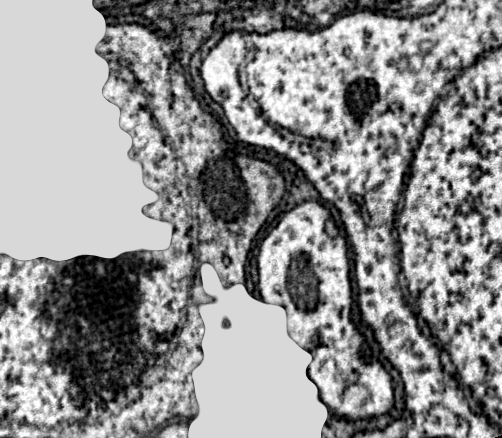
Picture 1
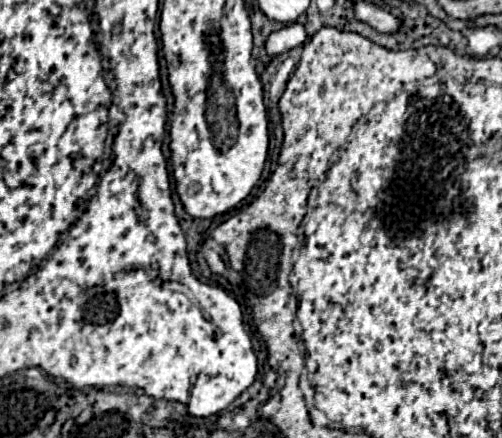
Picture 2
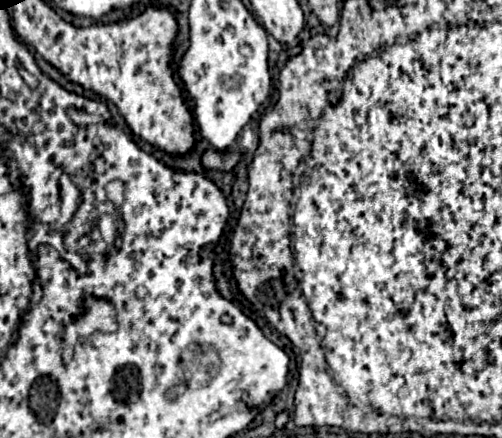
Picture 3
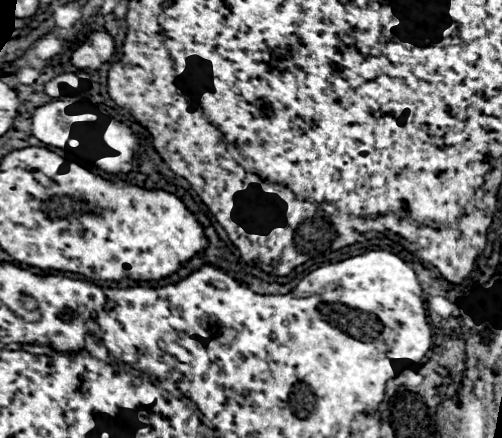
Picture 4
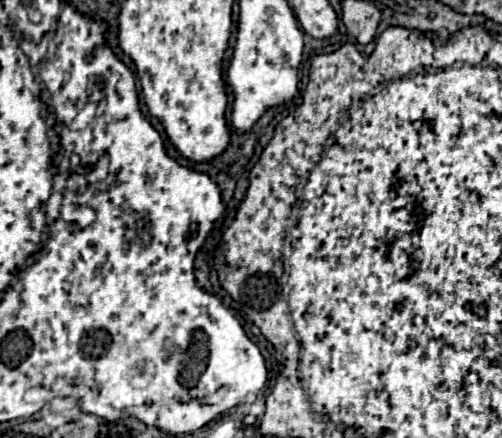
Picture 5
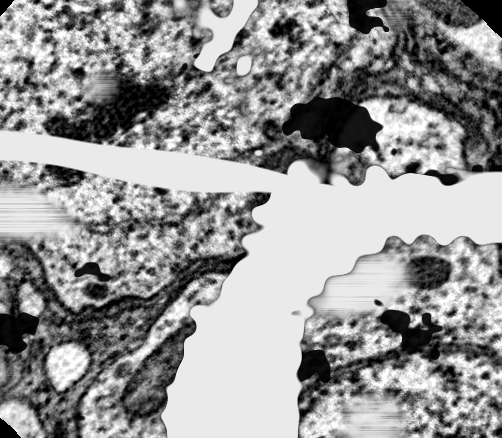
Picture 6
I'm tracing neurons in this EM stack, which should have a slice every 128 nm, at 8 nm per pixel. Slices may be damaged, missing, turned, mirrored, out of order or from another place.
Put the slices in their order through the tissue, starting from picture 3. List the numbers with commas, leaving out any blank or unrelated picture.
3, 5, 4, 6, 2, 1

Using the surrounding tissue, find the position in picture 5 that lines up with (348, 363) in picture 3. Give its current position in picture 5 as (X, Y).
(317, 379)

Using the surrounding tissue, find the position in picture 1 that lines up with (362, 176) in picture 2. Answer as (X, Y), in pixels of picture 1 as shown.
(159, 294)

